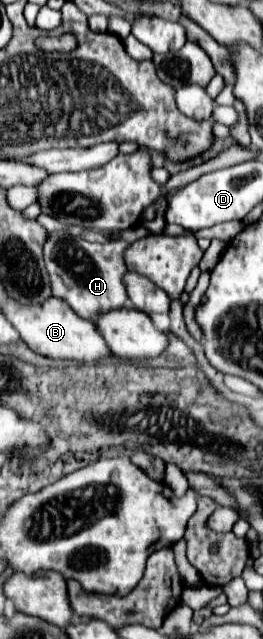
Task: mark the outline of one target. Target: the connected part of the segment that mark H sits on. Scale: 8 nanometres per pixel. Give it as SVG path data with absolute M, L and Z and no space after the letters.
M66 229L48 233L48 239L44 243L44 263L52 279L52 295L68 301L68 305L84 319L94 319L98 313L124 307L128 295L122 279L126 271L124 251L128 245L128 241L112 241L104 245L90 243Z

